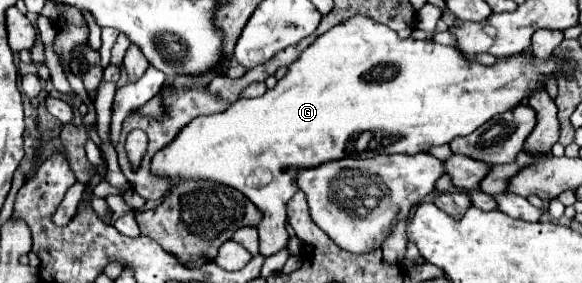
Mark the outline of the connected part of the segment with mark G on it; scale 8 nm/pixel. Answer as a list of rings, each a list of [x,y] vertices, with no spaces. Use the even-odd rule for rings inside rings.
[[[352,17],[336,27],[332,27],[330,31],[326,31],[324,35],[320,35],[308,49],[304,49],[304,53],[290,65],[288,69],[288,75],[284,75],[276,87],[272,89],[266,89],[264,95],[260,97],[254,97],[254,99],[238,99],[236,103],[232,103],[226,111],[222,113],[216,113],[216,115],[206,115],[206,117],[196,117],[192,119],[192,123],[188,123],[188,127],[182,127],[180,135],[176,135],[176,139],[172,139],[172,143],[168,143],[164,149],[160,149],[152,161],[150,161],[150,171],[152,175],[164,179],[172,185],[180,183],[180,181],[212,181],[212,183],[224,183],[236,191],[240,191],[242,195],[246,195],[246,199],[250,199],[264,215],[262,223],[260,223],[260,253],[264,253],[266,257],[278,253],[280,249],[286,247],[288,243],[288,231],[286,231],[286,205],[290,201],[290,197],[296,193],[296,175],[300,169],[312,169],[320,163],[328,163],[328,161],[336,161],[336,159],[344,159],[344,157],[374,157],[378,153],[418,153],[418,151],[428,151],[430,147],[434,145],[442,145],[442,143],[450,143],[454,137],[458,135],[468,135],[472,133],[474,129],[478,129],[480,125],[484,125],[488,119],[492,119],[494,115],[498,113],[504,113],[512,107],[516,107],[518,103],[524,101],[524,97],[528,97],[536,87],[542,85],[542,77],[544,75],[552,75],[560,71],[560,61],[556,61],[554,57],[550,57],[548,61],[540,61],[538,57],[524,57],[522,53],[520,55],[512,55],[512,57],[506,57],[506,59],[498,59],[496,65],[492,67],[484,67],[480,63],[468,63],[460,51],[456,47],[448,47],[448,45],[438,45],[434,41],[418,41],[418,39],[400,39],[392,29],[388,29],[386,25],[380,25],[376,23],[374,19],[368,19],[368,17]],[[362,133],[374,133],[374,135],[382,135],[382,141],[380,145],[376,147],[366,147],[364,151],[358,151],[356,149],[356,141]]]

